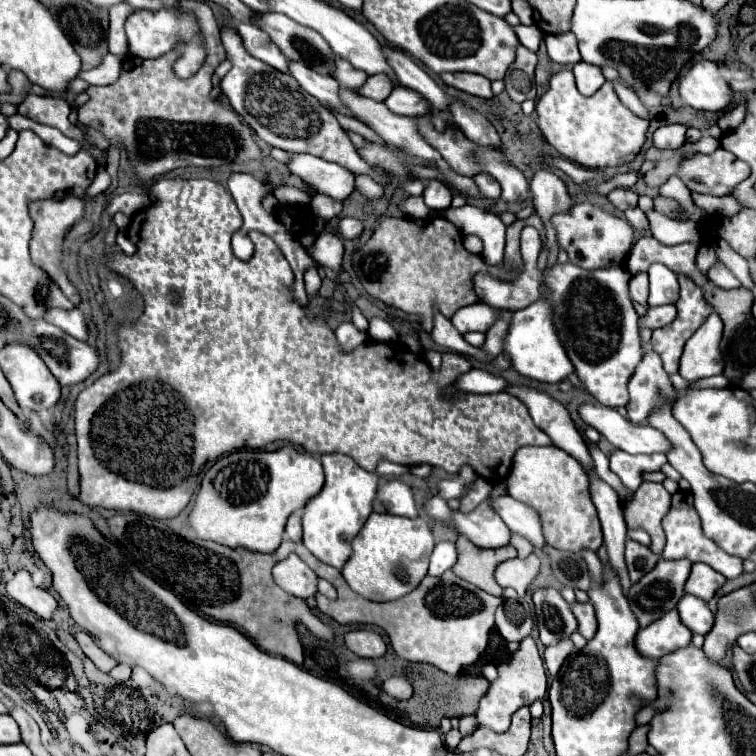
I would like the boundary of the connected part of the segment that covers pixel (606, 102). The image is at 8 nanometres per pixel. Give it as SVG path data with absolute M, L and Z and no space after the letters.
M561 70L551 76L549 90L539 98L535 110L537 126L547 142L565 158L587 168L631 162L639 154L649 128L649 120L635 116L621 104L611 82L605 82L593 96L583 96L575 86L571 70Z

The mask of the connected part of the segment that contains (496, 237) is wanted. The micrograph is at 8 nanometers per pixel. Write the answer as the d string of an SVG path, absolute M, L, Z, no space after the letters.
M465 204L461 208L449 208L445 218L451 220L463 234L475 234L483 240L483 256L489 260L489 264L501 262L506 226L497 214Z

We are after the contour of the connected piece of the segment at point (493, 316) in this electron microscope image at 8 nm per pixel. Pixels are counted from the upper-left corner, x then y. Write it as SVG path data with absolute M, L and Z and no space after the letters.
M479 302L479 304L471 304L471 306L465 306L465 308L459 308L451 322L453 326L461 332L461 334L467 334L467 332L487 332L487 328L491 328L491 324L495 324L499 318L509 318L511 312L507 310L493 310L489 308L487 304Z

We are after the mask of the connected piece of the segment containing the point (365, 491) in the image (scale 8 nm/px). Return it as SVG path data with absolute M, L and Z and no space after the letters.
M323 454L321 462L325 468L325 486L319 496L311 498L305 506L305 548L309 548L321 562L341 570L351 556L351 540L373 512L372 502L376 497L379 476L359 468L359 464L345 454Z

